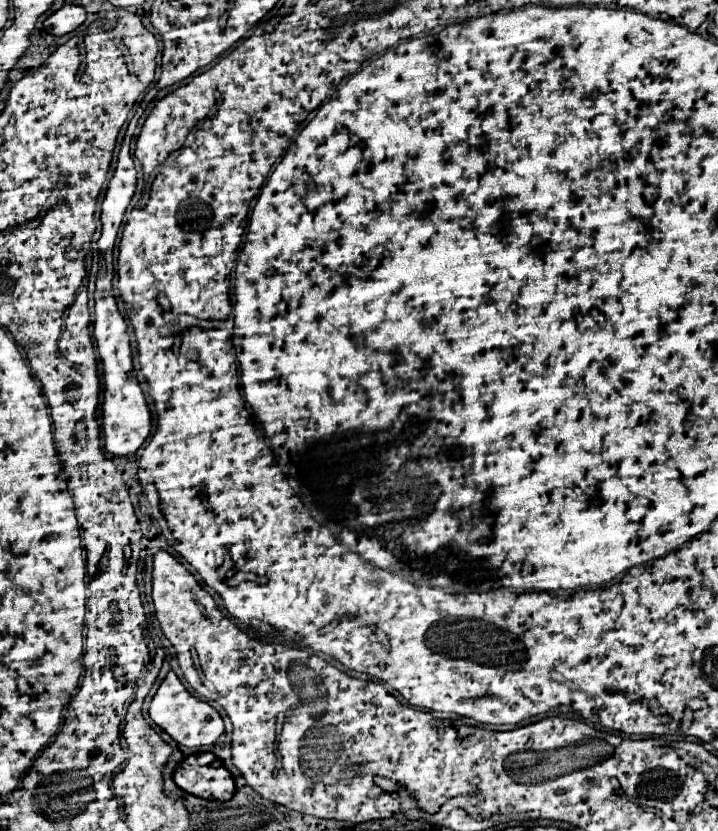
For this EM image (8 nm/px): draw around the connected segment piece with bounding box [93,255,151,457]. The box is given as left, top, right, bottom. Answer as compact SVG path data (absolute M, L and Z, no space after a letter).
M105 257L105 267L97 275L95 289L95 339L97 349L103 361L103 439L105 449L117 457L133 455L151 433L151 411L145 401L145 395L139 387L137 377L133 375L133 359L131 359L131 341L127 335L127 323L117 309L117 299L113 295L113 257Z

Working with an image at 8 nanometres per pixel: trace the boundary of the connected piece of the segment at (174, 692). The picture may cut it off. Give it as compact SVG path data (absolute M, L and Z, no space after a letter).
M169 671L167 677L163 679L163 683L159 685L159 689L157 689L157 693L151 701L151 707L149 707L149 717L163 731L167 731L179 745L185 745L185 747L191 747L191 749L201 747L201 745L211 745L223 735L221 715L209 703L191 695L173 671Z

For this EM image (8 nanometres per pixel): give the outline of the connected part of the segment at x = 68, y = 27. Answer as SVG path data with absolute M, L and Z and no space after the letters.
M63 5L57 13L45 19L45 31L51 35L67 35L85 21L85 9L79 5Z

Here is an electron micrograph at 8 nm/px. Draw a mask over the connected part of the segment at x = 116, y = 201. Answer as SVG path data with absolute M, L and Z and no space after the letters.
M141 105L131 119L119 151L117 169L107 185L105 199L101 203L101 237L97 241L99 247L113 247L117 239L119 225L123 221L125 209L135 193L135 165L129 155L131 139L133 138L138 121L144 113Z

